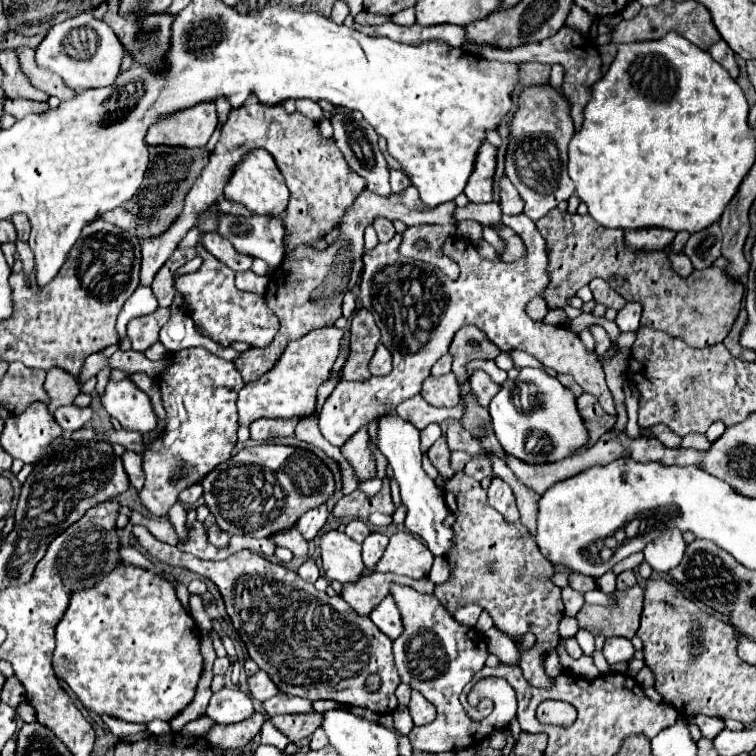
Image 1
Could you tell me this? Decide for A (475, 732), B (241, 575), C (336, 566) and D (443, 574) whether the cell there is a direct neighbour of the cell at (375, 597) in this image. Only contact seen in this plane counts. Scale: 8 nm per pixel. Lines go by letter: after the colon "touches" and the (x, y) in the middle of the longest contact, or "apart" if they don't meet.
A: touches (409, 587)
B: touches (351, 607)
C: touches (356, 581)
D: touches (431, 581)

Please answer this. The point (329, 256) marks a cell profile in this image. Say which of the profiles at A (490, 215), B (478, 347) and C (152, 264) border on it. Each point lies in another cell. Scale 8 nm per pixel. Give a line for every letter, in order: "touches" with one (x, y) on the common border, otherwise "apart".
A: touches (453, 215)
B: apart
C: touches (350, 207)

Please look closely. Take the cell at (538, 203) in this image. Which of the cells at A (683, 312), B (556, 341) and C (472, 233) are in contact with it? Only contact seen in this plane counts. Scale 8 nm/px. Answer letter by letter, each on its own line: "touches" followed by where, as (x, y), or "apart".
A: touches (546, 213)
B: touches (528, 217)
C: apart

